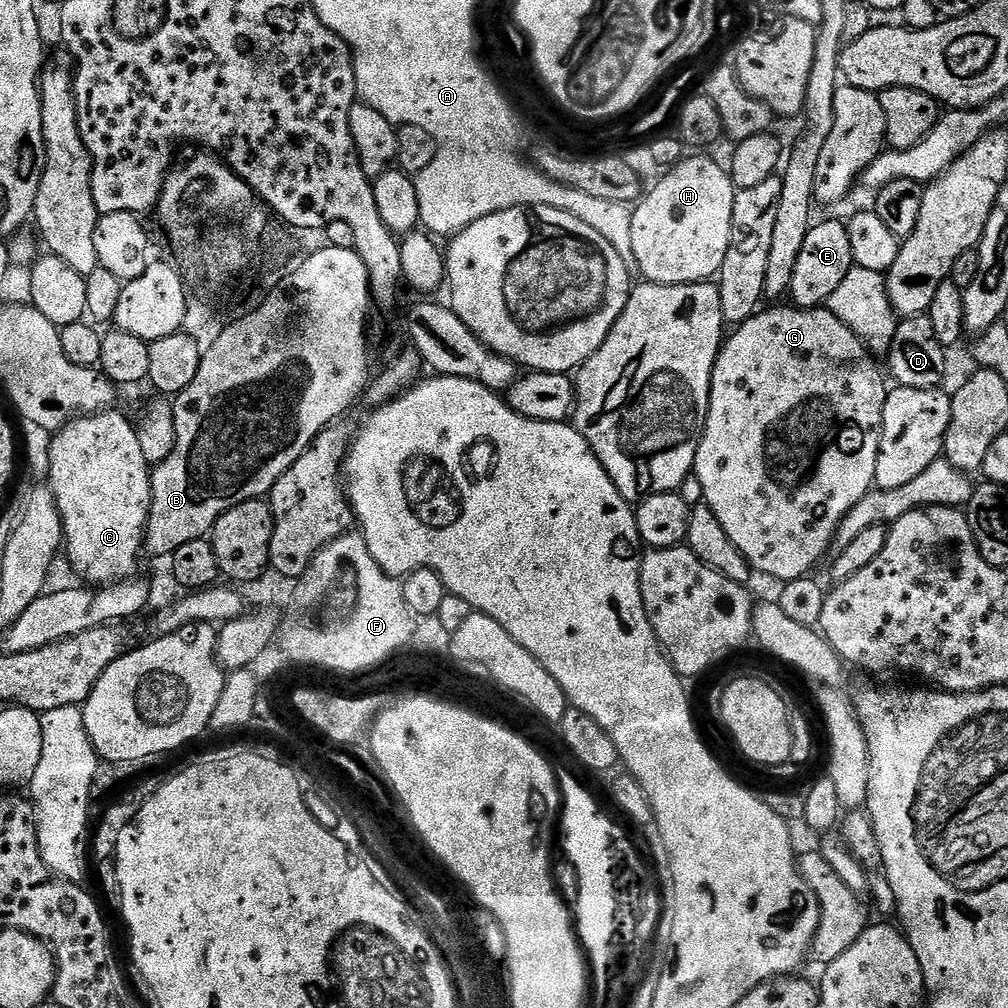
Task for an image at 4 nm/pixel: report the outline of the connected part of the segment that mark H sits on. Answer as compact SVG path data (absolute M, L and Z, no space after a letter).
M688 154L679 164L672 165L663 173L664 176L652 189L645 191L635 205L632 214L632 241L634 242L634 258L636 268L641 272L643 279L649 284L698 284L708 282L719 273L722 262L726 258L726 250L730 246L730 230L732 229L732 219L734 218L734 198L738 189L732 185L732 177L729 169L724 168L716 160L711 160L708 154Z

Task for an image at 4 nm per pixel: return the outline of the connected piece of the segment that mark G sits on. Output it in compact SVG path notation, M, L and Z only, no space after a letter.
M787 306L787 307L788 307L788 308L772 308L772 309L770 309L770 310L769 310L769 312L764 312L764 311L765 311L765 310L760 310L760 311L757 311L757 313L756 313L756 315L755 315L755 316L752 316L752 317L751 317L751 318L750 318L750 319L749 319L749 320L747 320L747 321L746 321L746 322L742 322L742 323L741 323L741 324L737 324L737 325L735 325L735 328L734 328L734 331L733 331L733 332L736 332L736 333L734 333L734 334L733 334L733 336L732 336L732 333L731 333L731 335L729 335L729 336L728 336L728 337L727 337L727 339L725 339L725 340L724 340L724 341L723 341L723 343L721 343L721 346L720 346L720 353L718 353L718 354L717 354L717 356L716 356L716 365L715 365L715 366L714 366L714 370L713 370L713 371L712 371L712 389L711 389L711 390L710 390L710 402L709 402L709 403L708 403L708 417L707 417L707 418L706 418L706 426L705 426L705 427L704 427L704 433L703 433L703 434L702 434L702 438L701 438L701 439L700 439L700 441L699 441L699 442L698 442L698 454L697 454L697 455L696 455L696 466L695 466L695 469L694 469L694 474L695 474L695 475L696 475L696 477L697 477L697 478L698 478L698 482L702 482L702 494L703 494L703 495L704 495L704 503L705 503L705 504L707 504L707 506L708 506L708 509L710 509L710 510L711 510L711 512L712 512L712 513L713 513L713 514L714 514L714 518L718 518L718 522L722 522L722 530L726 530L726 535L728 535L728 537L729 537L729 538L730 538L730 542L734 542L734 546L738 546L738 550L739 550L739 551L740 551L740 552L741 552L741 554L743 554L743 555L744 555L744 557L746 557L746 559L747 559L747 560L748 560L748 565L750 565L750 566L751 566L751 567L752 567L752 569L754 569L754 570L755 570L755 571L756 571L756 572L757 572L757 573L759 573L759 575L760 575L760 572L761 572L761 574L762 574L762 575L764 575L764 576L773 576L773 578L774 578L774 579L776 579L776 580L780 580L780 581L779 581L779 582L787 582L787 581L789 581L789 580L797 580L797 579L798 579L798 578L802 578L802 577L803 577L803 576L807 576L807 575L809 575L809 573L811 573L811 572L812 572L812 571L813 571L813 570L812 570L812 569L811 569L811 568L812 568L812 567L814 567L814 566L815 566L815 564L816 564L816 563L818 563L818 562L819 562L819 560L820 560L820 559L822 559L822 558L823 558L823 556L824 556L824 555L826 555L826 556L825 556L825 557L827 557L827 556L828 556L828 555L829 555L829 552L828 552L828 547L829 547L829 548L830 548L830 549L831 549L831 548L832 548L832 547L833 547L833 544L834 544L834 541L835 541L835 539L836 539L836 531L837 531L837 530L838 530L838 526L839 526L839 525L840 525L840 523L841 523L841 522L842 522L842 518L846 518L846 514L847 514L847 513L848 513L848 512L849 512L849 511L850 511L850 510L851 510L851 508L853 508L853 507L854 507L854 506L858 506L858 502L862 502L862 498L863 498L863 497L864 497L864 496L865 496L865 495L866 495L866 494L867 494L867 493L868 493L868 492L870 492L870 491L873 491L873 488L874 488L874 485L875 485L875 482L876 482L876 467L877 467L877 466L878 466L878 450L879 450L879 449L880 449L880 435L881 435L881 434L882 434L882 414L883 414L883 413L884 413L884 407L885 407L885 406L886 406L886 398L887 398L887 397L888 397L888 394L889 394L889 391L890 391L890 384L889 384L889 381L888 381L888 380L887 380L887 379L886 379L886 376L885 376L885 373L884 373L884 372L883 372L883 371L882 371L882 368L881 368L881 372L882 372L882 373L880 373L880 368L879 368L879 366L878 366L878 365L876 365L876 360L877 360L877 357L876 357L876 356L875 356L875 355L873 355L873 353L871 353L871 352L869 352L869 350L868 350L868 348L867 348L867 346L866 346L866 345L865 345L865 344L863 344L863 343L862 343L862 342L861 342L861 340L860 340L860 339L859 339L859 338L858 338L858 334L854 334L854 330L850 330L850 326L846 326L846 322L842 322L842 321L841 321L841 320L839 320L839 318L838 318L838 317L837 317L837 316L835 316L835 315L834 315L834 313L833 313L833 312L829 312L829 311L828 311L828 309L827 309L827 307L824 307L824 306L821 306L821 307L818 307L818 308L798 308L798 307L795 307L795 306Z

